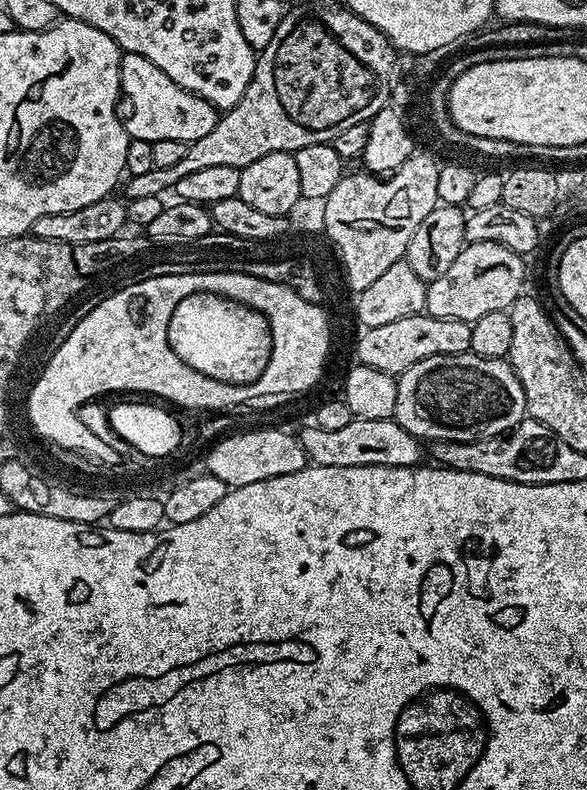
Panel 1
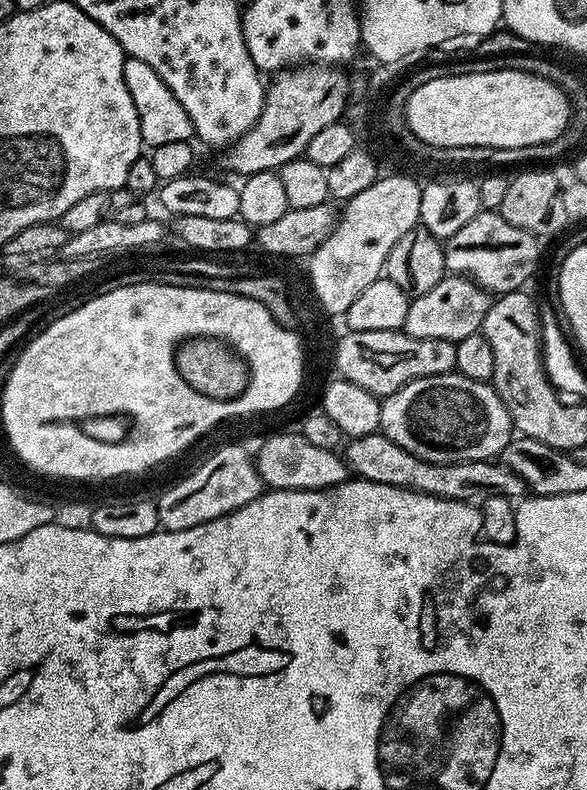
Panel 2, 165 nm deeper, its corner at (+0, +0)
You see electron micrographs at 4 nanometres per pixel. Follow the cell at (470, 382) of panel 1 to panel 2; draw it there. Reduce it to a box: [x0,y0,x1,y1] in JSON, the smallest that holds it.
[380,372,514,464]

